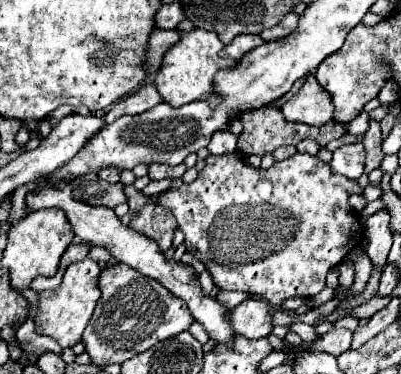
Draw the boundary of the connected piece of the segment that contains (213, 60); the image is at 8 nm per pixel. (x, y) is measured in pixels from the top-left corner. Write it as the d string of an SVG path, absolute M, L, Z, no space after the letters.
M205 29L183 31L179 41L165 53L161 69L157 71L157 77L155 77L155 87L161 93L163 101L169 103L171 107L181 107L197 99L207 99L211 105L217 105L219 97L213 95L213 89L211 89L213 77L217 75L219 69L235 65L231 57L219 55L221 49L223 49L223 43L213 31L205 31Z

